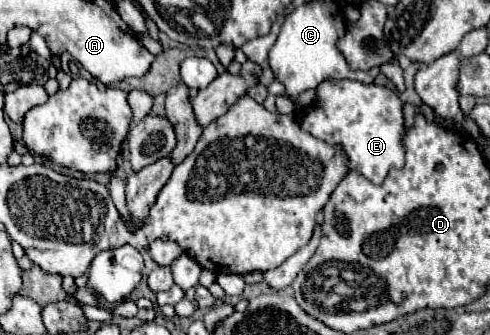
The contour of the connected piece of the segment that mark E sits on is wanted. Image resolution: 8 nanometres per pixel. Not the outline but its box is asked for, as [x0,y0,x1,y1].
[297,80,403,184]

